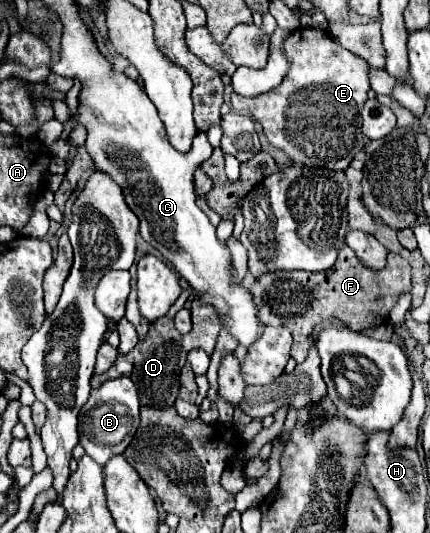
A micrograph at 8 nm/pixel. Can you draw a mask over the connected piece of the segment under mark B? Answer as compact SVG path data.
M127 377L109 379L99 389L91 391L89 401L81 409L79 445L93 461L105 465L113 455L119 455L127 449L137 427L139 427L139 397L133 381L129 381Z

